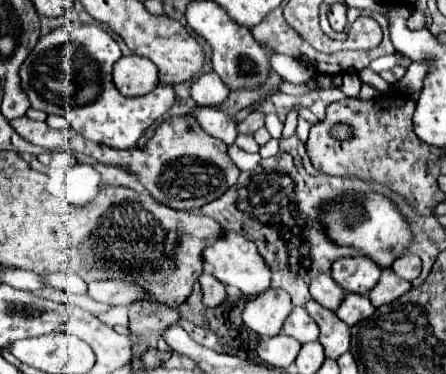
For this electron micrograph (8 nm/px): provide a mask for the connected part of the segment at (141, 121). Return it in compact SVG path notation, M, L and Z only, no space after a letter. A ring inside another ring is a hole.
M64 25L54 29L52 33L40 37L34 51L28 55L24 65L20 67L22 89L28 93L34 109L56 113L68 119L68 123L86 139L104 143L114 149L134 149L142 133L160 119L176 101L176 93L170 85L158 85L154 91L142 97L124 97L116 91L112 83L112 65L120 59L118 43L98 25Z

